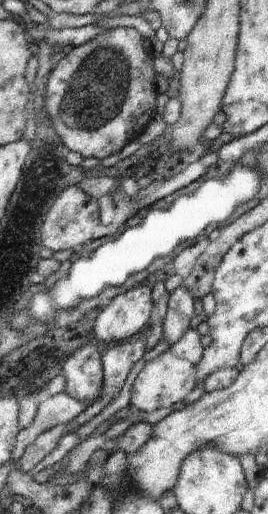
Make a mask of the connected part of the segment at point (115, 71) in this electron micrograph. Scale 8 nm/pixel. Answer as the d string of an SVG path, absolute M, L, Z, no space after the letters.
M114 28L108 29L105 32L98 34L92 40L85 42L82 46L69 47L68 50L61 54L57 64L50 72L48 82L46 82L46 92L44 94L44 107L46 109L48 120L52 122L52 130L57 134L59 143L65 146L65 151L73 151L81 154L84 158L104 159L112 155L121 153L126 144L133 142L137 137L144 132L148 125L157 113L160 111L161 100L157 90L156 77L157 73L153 68L153 55L147 54L144 50L144 40L140 32L134 28Z

